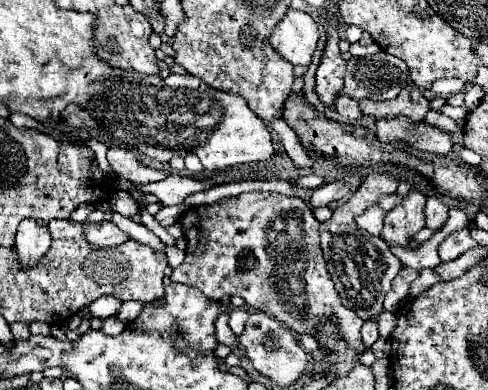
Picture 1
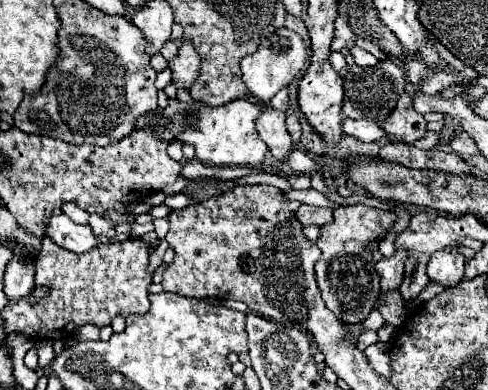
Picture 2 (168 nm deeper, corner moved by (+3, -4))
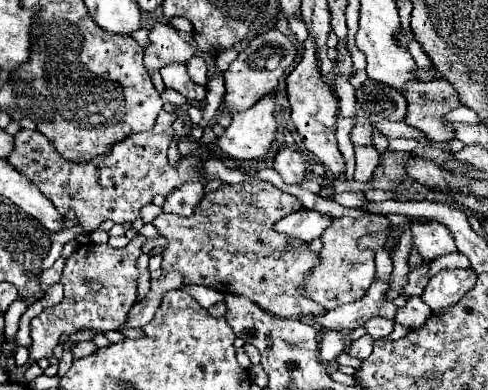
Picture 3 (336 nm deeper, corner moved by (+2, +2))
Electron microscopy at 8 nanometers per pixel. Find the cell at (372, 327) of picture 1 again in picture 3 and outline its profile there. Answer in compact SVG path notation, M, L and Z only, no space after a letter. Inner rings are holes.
M364 335L364 337L360 337L360 339L350 343L348 353L354 355L354 357L360 357L360 359L366 359L372 353L372 349L374 349L374 337Z

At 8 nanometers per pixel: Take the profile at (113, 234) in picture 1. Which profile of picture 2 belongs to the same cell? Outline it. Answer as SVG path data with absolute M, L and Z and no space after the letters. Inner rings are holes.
M51 215L45 219L45 237L53 239L59 247L73 253L85 253L99 245L87 225L77 225L65 215Z

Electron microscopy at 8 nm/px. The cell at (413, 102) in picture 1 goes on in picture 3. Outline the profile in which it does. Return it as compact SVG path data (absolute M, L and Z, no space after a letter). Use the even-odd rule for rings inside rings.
M410 81L410 89L404 93L408 101L406 123L426 133L432 143L450 141L454 133L446 127L444 115L460 105L456 89L448 81Z

